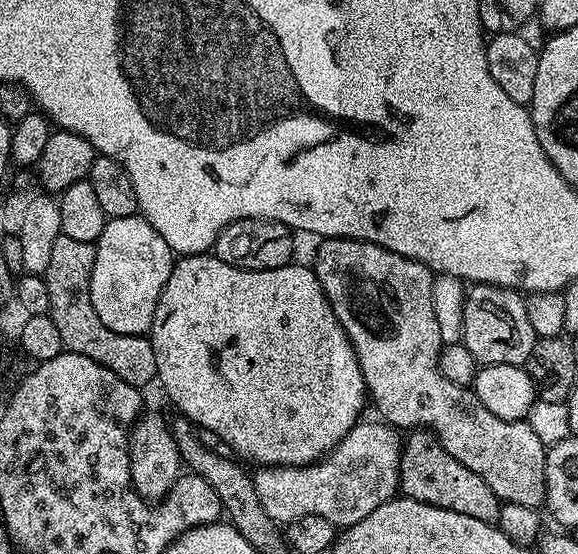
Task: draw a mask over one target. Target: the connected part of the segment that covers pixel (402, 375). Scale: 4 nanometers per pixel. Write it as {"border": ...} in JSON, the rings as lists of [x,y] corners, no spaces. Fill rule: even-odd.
{"border":[[[327,238],[320,243],[317,259],[311,269],[317,273],[319,284],[353,346],[363,372],[365,389],[371,406],[378,410],[388,425],[401,432],[429,430],[459,464],[471,468],[502,503],[527,504],[537,510],[545,506],[545,452],[547,447],[531,432],[528,421],[508,422],[499,420],[489,409],[483,408],[479,396],[468,386],[451,384],[443,372],[439,372],[439,352],[442,340],[439,323],[435,321],[433,303],[434,271],[422,262],[399,256],[379,244],[371,244],[354,238]]]}

